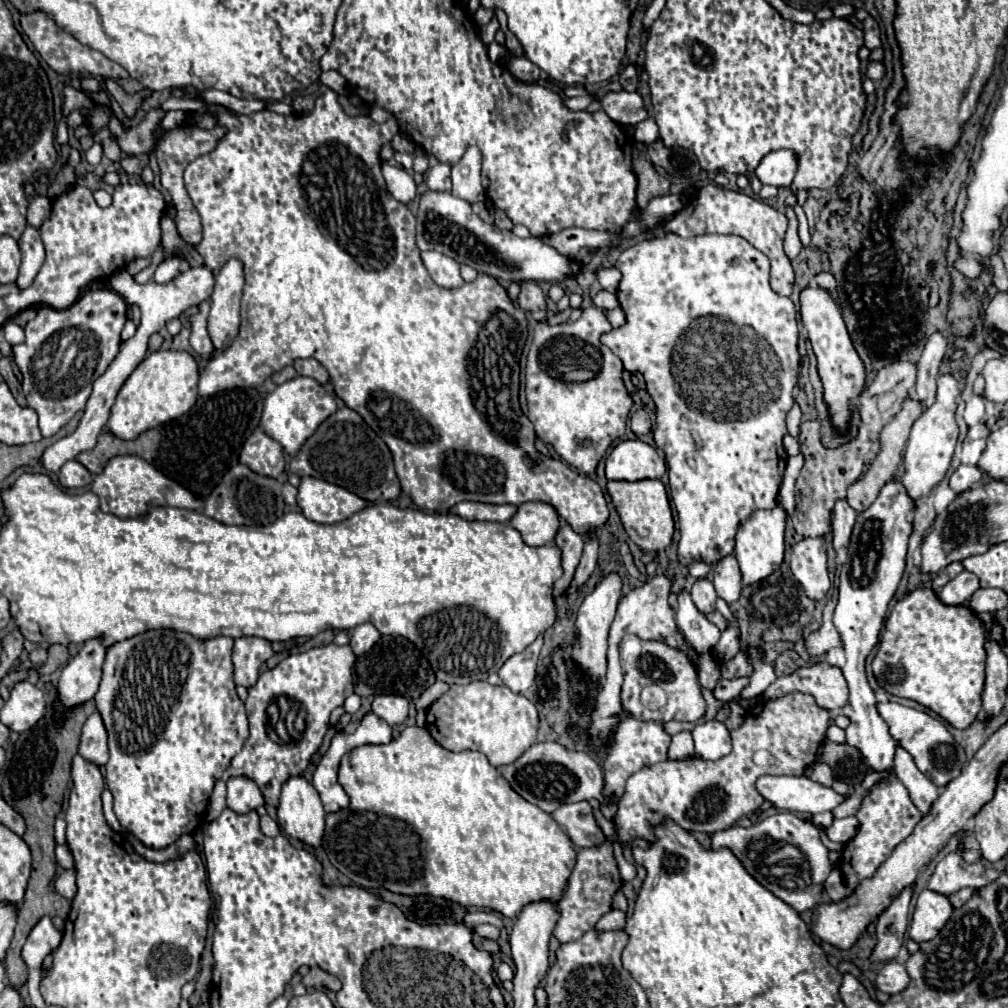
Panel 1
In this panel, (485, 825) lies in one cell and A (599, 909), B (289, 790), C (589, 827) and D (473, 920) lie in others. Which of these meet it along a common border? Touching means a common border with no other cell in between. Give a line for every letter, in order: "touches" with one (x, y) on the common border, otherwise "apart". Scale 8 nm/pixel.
A: touches (569, 877)
B: touches (324, 830)
C: touches (564, 830)
D: touches (486, 909)

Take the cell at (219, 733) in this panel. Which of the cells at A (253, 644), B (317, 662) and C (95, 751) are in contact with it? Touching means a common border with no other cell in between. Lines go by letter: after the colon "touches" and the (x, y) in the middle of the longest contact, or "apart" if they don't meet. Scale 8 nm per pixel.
A: touches (232, 664)
B: touches (244, 743)
C: touches (106, 736)

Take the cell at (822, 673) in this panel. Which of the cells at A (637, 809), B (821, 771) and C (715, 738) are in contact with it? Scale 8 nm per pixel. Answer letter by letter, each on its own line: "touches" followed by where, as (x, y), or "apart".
A: touches (803, 693)
B: apart
C: apart

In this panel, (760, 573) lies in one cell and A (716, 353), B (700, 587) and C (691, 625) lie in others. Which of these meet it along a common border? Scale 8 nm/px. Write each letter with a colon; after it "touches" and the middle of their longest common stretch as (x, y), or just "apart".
A: touches (748, 517)
B: apart
C: apart

